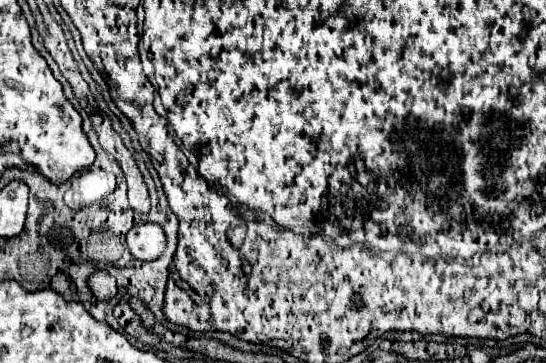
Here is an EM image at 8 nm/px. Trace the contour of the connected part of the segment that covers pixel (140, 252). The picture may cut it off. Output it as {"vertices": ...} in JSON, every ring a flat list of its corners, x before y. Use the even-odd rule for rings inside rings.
{"vertices":[[142,223,132,227,126,235,126,243,132,257,140,261,154,261,166,249,164,231,156,223]]}

